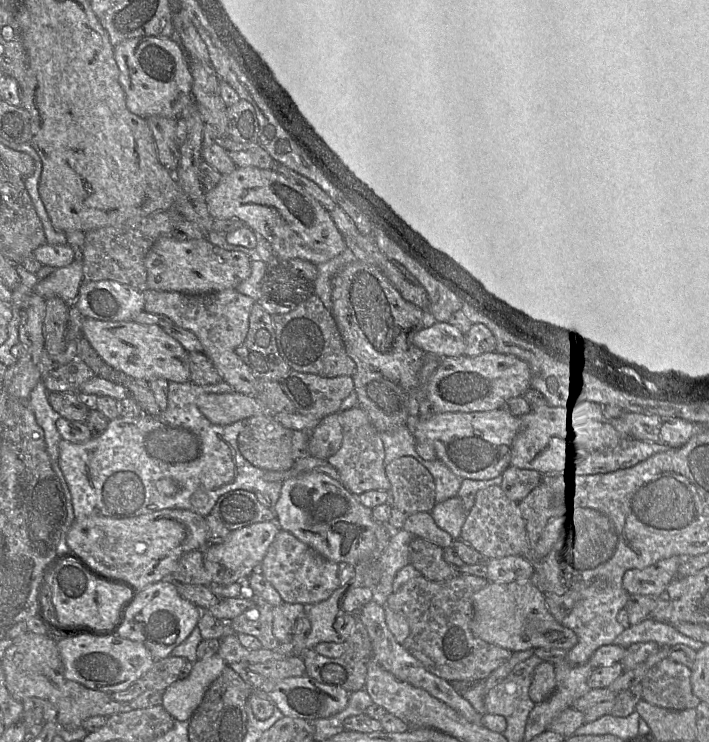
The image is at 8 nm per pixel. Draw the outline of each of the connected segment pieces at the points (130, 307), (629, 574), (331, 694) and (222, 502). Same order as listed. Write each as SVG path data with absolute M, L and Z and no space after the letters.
M113 280L83 282L74 302L86 318L134 321L144 311L143 292Z
M673 556L645 569L628 570L623 577L623 587L631 595L657 597L677 576L683 557Z
M306 674L282 680L269 693L274 705L285 716L305 720L327 718L341 712L349 696L346 690L319 683Z
M234 490L222 495L211 515L230 531L254 523L276 521L275 512L261 504L255 493L246 490Z

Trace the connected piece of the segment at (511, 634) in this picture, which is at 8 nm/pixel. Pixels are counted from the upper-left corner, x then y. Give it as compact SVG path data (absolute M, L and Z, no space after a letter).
M489 582L472 597L474 615L470 627L473 634L512 652L538 647L570 650L578 642L576 632L563 626L549 612L544 594L531 582Z

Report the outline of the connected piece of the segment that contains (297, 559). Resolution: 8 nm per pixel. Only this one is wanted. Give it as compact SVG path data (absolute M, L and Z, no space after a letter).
M279 530L258 569L273 585L284 602L305 607L328 599L340 587L339 564L300 541L293 534Z

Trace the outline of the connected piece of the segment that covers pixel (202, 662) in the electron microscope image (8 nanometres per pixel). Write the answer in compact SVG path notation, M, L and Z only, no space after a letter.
M217 653L197 660L187 678L177 680L163 691L161 705L175 721L189 721L211 683L226 666Z

